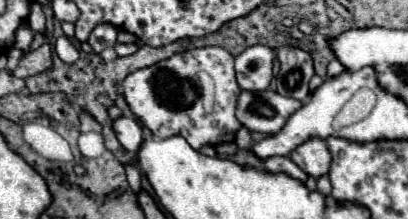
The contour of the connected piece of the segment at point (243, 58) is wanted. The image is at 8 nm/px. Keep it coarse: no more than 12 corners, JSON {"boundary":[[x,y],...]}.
{"boundary":[[250,46],[236,56],[240,90],[264,92],[274,52]]}

